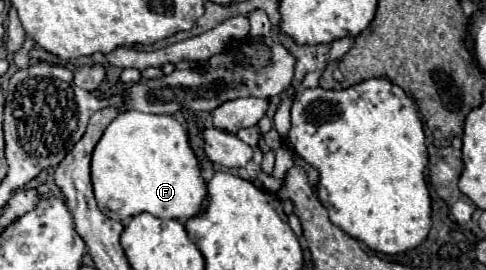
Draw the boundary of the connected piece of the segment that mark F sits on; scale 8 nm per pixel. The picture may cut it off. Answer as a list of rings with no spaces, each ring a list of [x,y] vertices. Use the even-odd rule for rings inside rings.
[[[139,110],[121,112],[119,118],[113,118],[111,124],[107,126],[107,130],[103,132],[101,140],[97,142],[97,146],[95,146],[95,150],[93,150],[93,158],[91,158],[91,182],[93,182],[95,200],[97,200],[97,204],[99,204],[99,210],[101,210],[105,216],[109,216],[109,218],[113,218],[113,220],[119,220],[119,222],[125,222],[125,220],[129,220],[131,216],[137,216],[137,214],[141,214],[141,212],[149,212],[149,214],[153,214],[153,216],[157,216],[157,218],[161,218],[161,220],[165,220],[165,218],[181,218],[181,220],[187,220],[187,218],[191,218],[191,216],[195,216],[195,214],[201,212],[203,200],[205,200],[205,196],[207,196],[205,180],[203,180],[201,174],[199,174],[199,162],[197,162],[197,158],[195,158],[195,154],[193,154],[193,150],[191,150],[191,146],[189,146],[185,128],[183,128],[173,116],[169,116],[169,114],[145,114],[145,112],[139,112]]]

